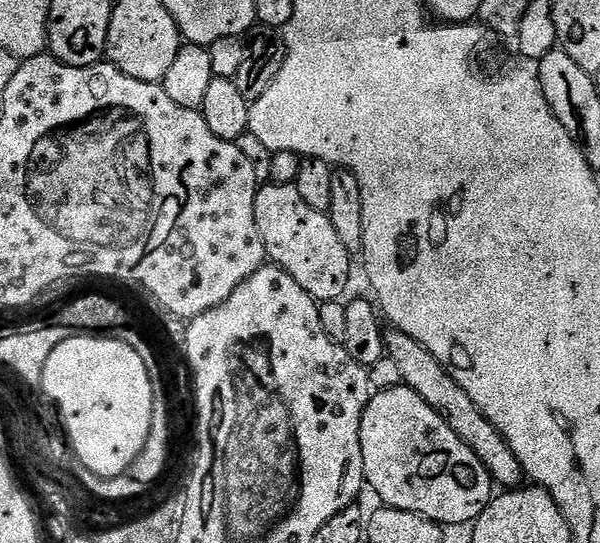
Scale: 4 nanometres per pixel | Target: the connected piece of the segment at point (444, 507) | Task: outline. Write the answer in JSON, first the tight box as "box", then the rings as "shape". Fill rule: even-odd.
{"box":[361,386,493,525],"shape":[[[406,386],[375,392],[361,422],[363,475],[389,508],[429,518],[437,525],[470,525],[493,499],[487,467],[449,430],[445,418]]]}

